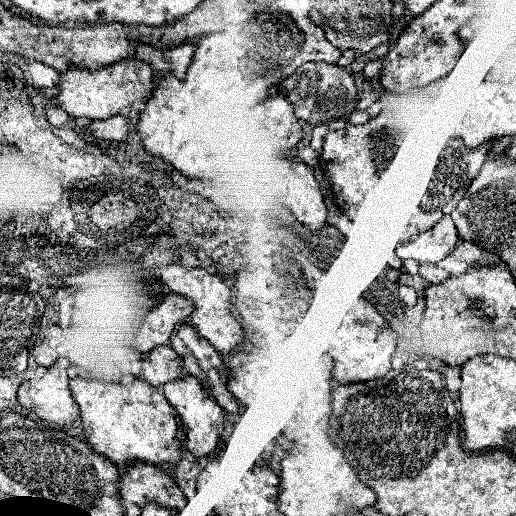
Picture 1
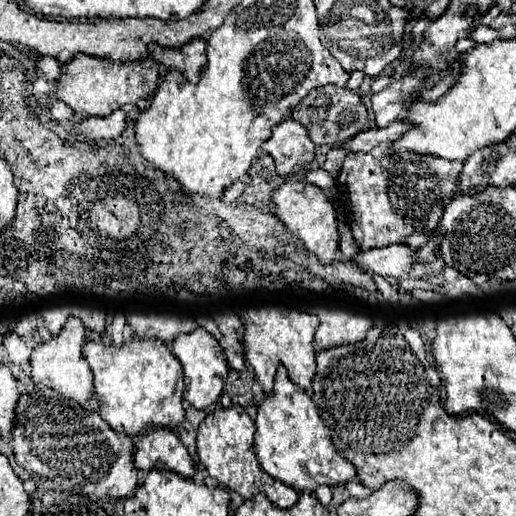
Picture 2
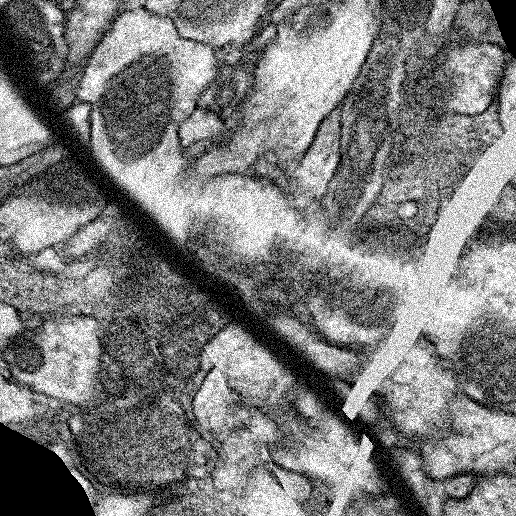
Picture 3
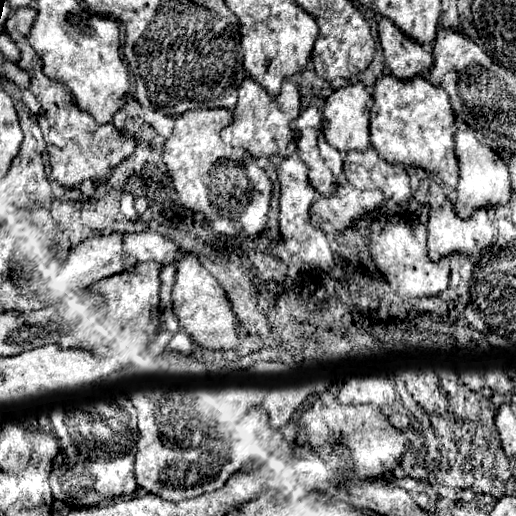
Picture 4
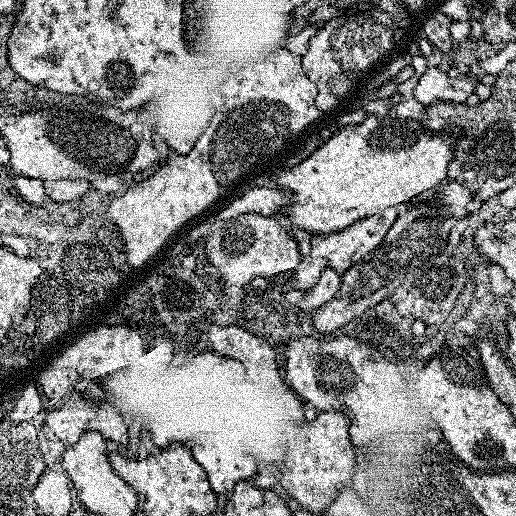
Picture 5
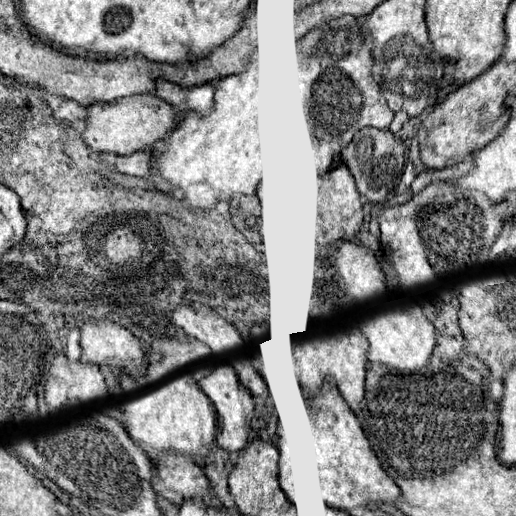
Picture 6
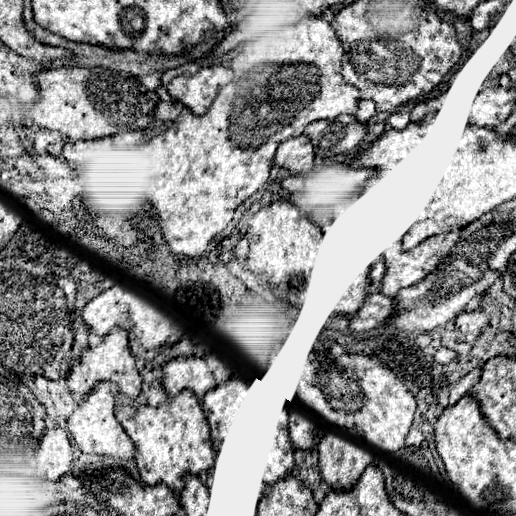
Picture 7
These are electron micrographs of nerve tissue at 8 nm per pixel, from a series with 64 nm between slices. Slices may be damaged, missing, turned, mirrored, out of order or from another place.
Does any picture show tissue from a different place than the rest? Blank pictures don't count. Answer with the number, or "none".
none

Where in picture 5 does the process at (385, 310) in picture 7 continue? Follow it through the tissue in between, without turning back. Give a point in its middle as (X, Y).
(328, 287)

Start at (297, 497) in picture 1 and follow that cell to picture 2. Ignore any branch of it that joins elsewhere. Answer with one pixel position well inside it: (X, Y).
(291, 443)

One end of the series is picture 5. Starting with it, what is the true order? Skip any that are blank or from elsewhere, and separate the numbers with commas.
5, 3, 7, 4, 2, 1, 6

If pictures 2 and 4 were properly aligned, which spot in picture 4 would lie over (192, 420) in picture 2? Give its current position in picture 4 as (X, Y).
(371, 80)

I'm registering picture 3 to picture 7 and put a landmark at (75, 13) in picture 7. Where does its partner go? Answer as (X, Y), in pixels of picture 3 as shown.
(6, 135)

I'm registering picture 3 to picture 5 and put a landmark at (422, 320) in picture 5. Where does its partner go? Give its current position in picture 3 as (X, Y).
(410, 201)

